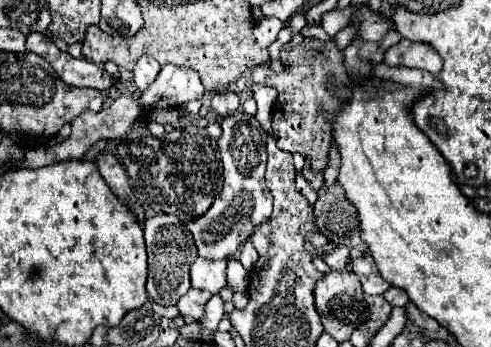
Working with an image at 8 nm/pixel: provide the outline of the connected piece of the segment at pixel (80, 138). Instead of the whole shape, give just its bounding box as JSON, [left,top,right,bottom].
[20,95,142,167]

